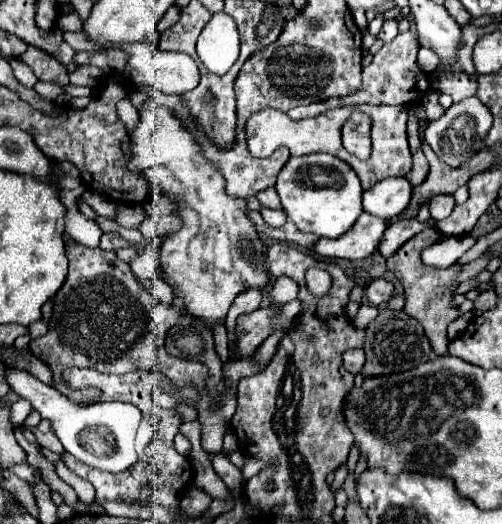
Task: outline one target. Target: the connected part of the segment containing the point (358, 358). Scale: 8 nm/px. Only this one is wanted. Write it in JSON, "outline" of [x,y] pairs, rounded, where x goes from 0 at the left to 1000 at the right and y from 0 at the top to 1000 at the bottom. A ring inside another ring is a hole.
{"outline":[[[697,668],[697,672],[689,672],[685,676],[685,702],[697,710],[697,714],[717,714],[717,706],[721,706],[721,698],[725,698],[725,687],[729,687],[729,679],[725,679],[725,672],[721,668]]]}

